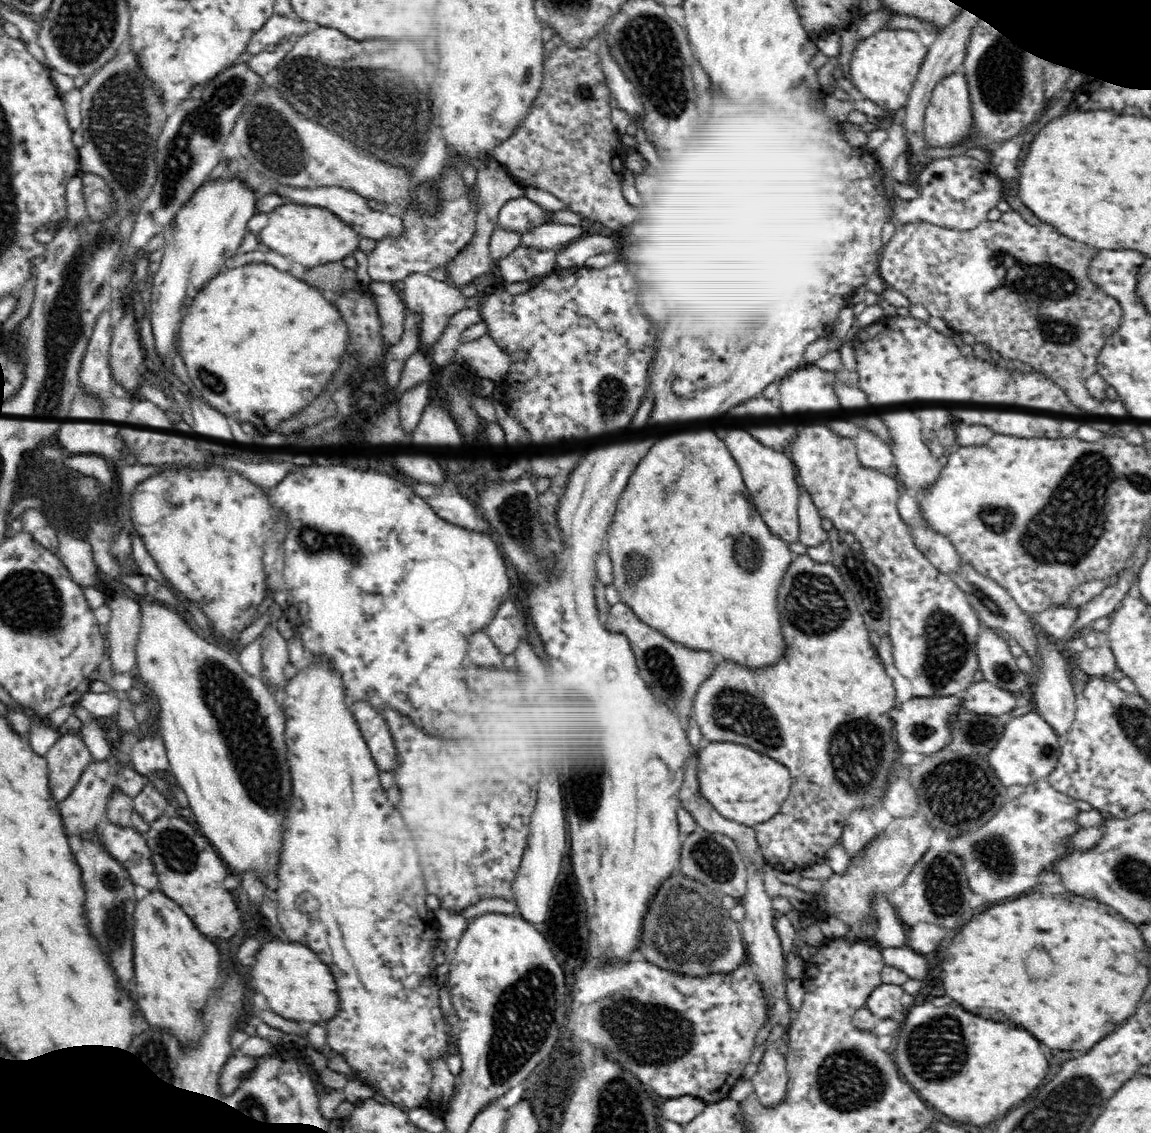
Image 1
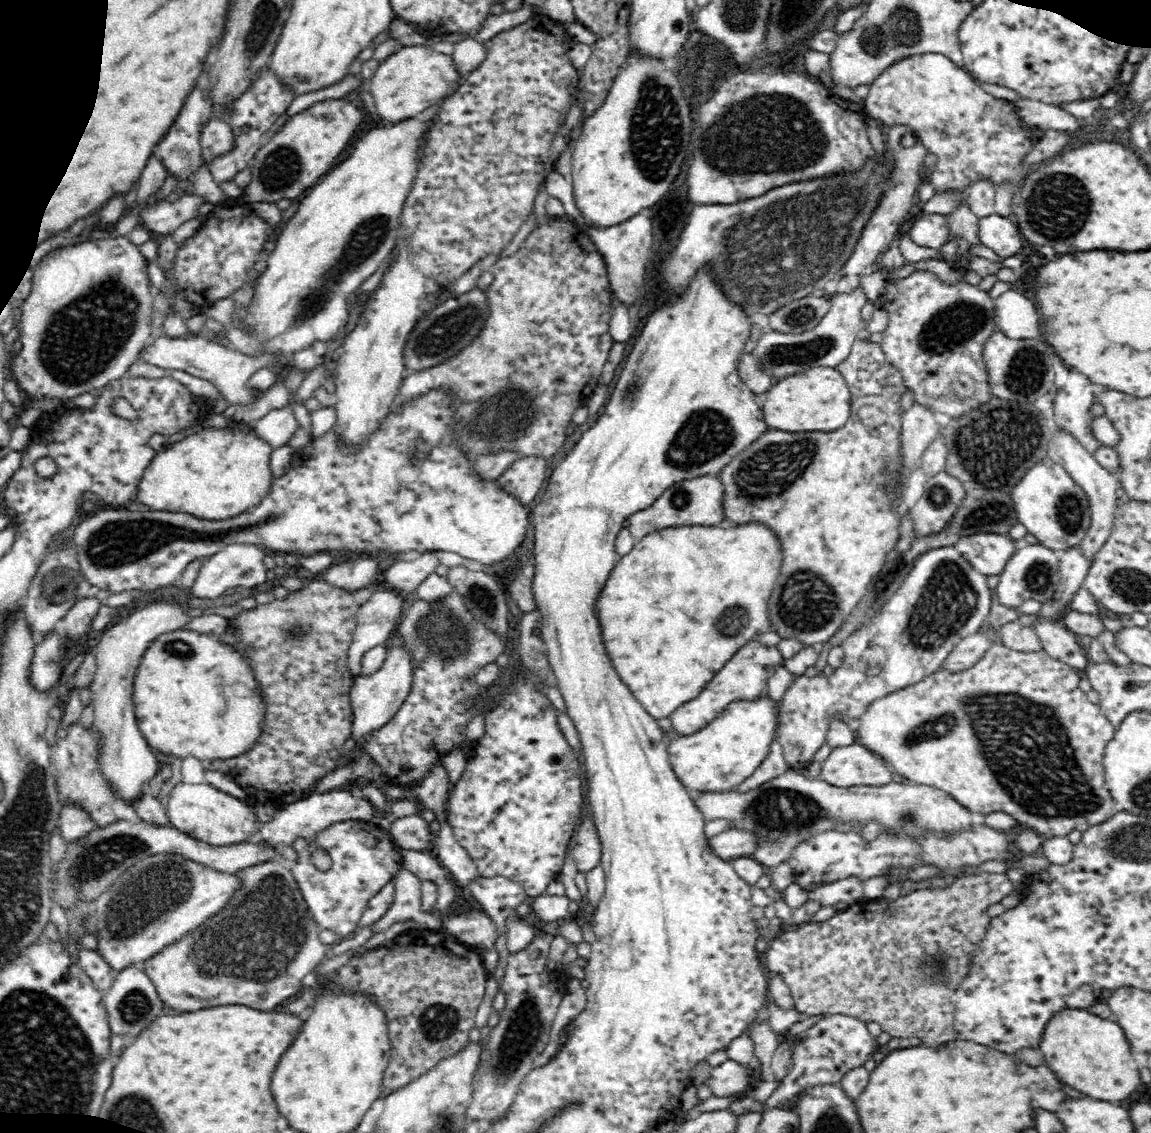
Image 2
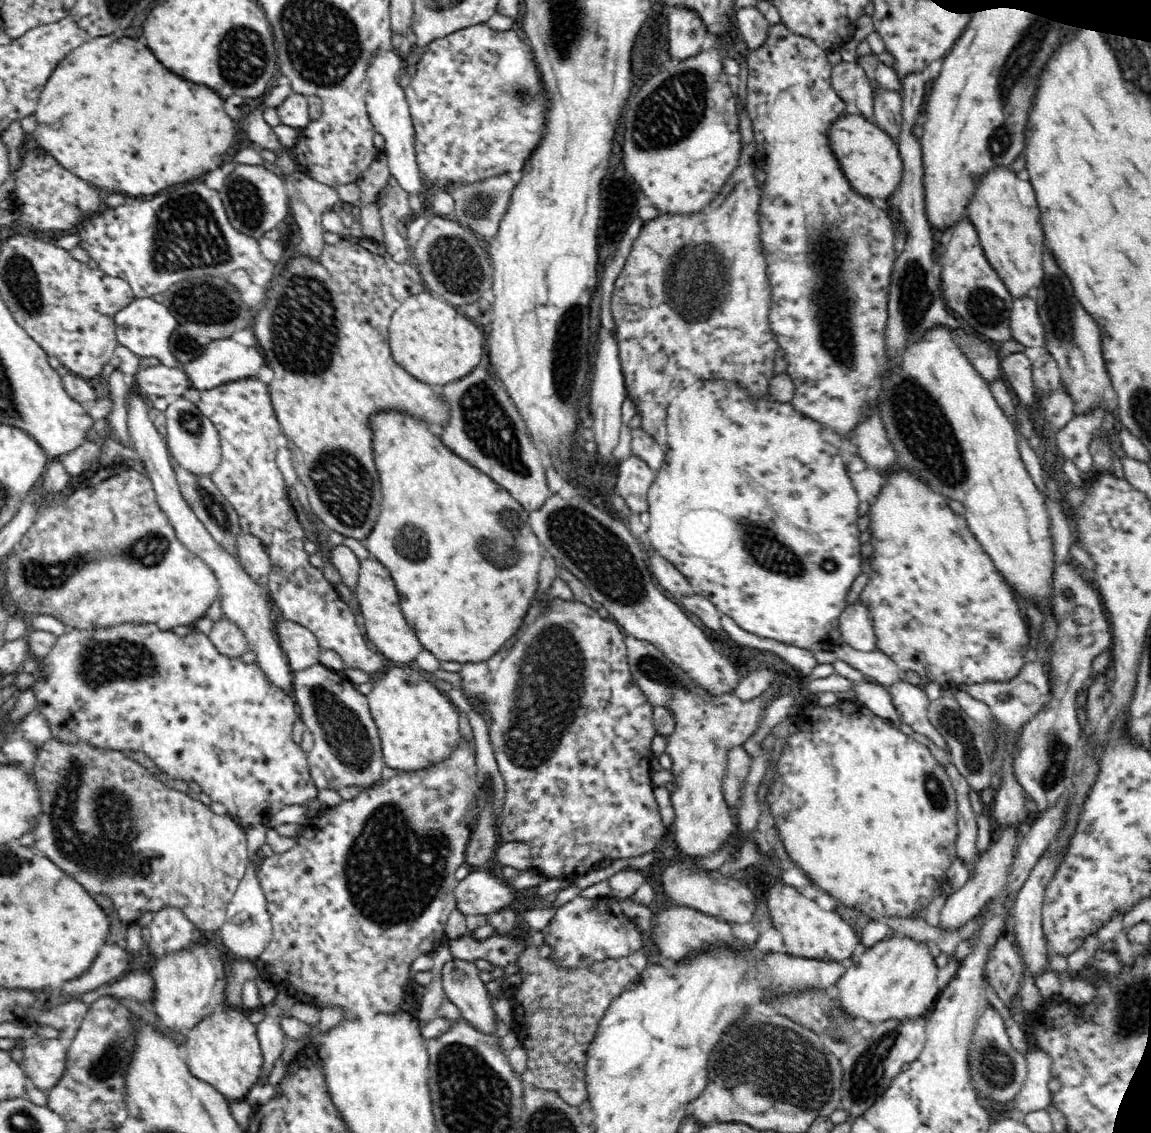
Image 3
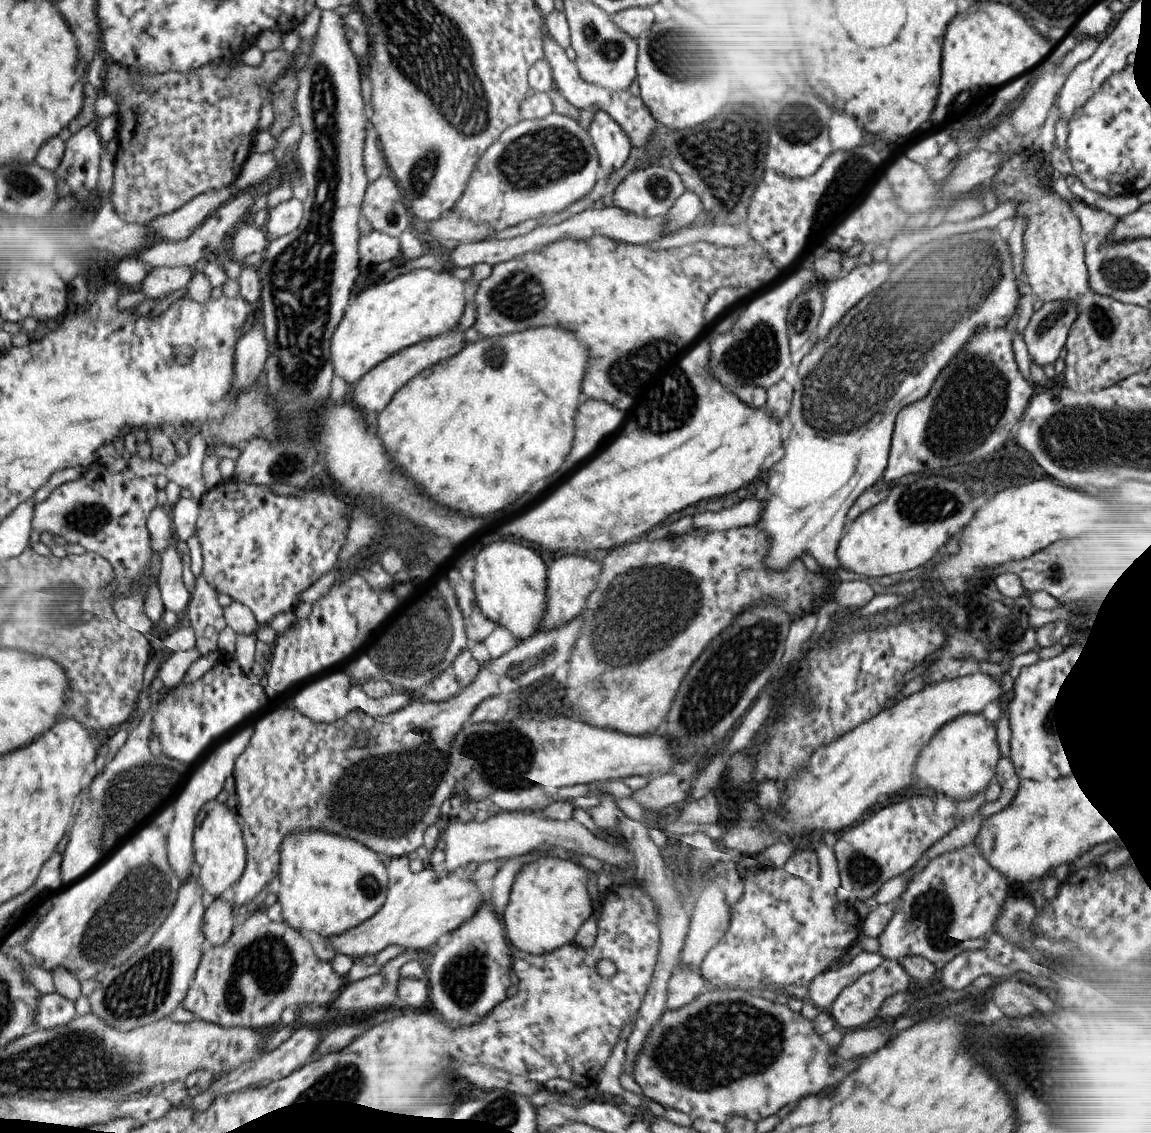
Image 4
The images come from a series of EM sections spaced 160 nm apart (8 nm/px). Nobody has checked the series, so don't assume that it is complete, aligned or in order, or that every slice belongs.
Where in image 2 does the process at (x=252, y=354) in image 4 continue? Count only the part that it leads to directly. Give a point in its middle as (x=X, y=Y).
(x=734, y=843)

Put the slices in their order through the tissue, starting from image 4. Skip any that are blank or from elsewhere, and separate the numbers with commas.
4, 2, 1, 3

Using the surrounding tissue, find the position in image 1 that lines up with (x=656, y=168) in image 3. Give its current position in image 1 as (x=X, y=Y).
(x=531, y=967)

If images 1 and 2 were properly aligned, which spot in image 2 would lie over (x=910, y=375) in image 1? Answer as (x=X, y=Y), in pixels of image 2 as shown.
(x=830, y=868)

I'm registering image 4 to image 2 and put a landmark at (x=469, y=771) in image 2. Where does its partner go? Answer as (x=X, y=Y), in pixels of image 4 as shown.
(x=305, y=608)

